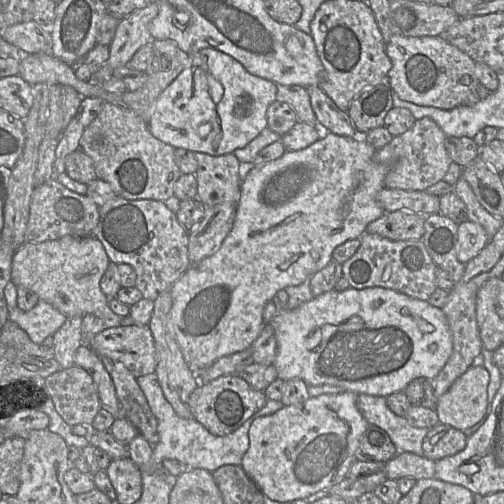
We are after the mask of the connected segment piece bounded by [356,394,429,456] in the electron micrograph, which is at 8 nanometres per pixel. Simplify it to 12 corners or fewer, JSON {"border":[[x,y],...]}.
{"border":[[356,395],[369,424],[383,429],[396,454],[423,456],[429,428],[410,425],[384,396]]}

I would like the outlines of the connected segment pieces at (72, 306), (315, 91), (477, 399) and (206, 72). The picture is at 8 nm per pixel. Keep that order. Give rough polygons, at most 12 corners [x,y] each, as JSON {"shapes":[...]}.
{"shapes":[[[95,236],[24,242],[11,282],[66,317],[123,317],[100,289]],[[319,85],[306,89],[321,131],[365,140]],[[470,367],[436,401],[439,422],[464,431],[487,406],[489,372]],[[211,48],[148,121],[174,148],[219,156],[267,128],[277,84]]]}

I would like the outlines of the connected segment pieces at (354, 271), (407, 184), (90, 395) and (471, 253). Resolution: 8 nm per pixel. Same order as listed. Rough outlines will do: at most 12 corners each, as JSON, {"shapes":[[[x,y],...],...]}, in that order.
{"shapes":[[[364,232],[342,263],[356,289],[428,300],[437,266],[420,240]],[[431,118],[376,151],[386,188],[422,191],[453,161]],[[78,366],[45,378],[39,391],[70,426],[92,425],[102,409]],[[470,220],[458,225],[457,258],[466,264],[489,242]]]}

